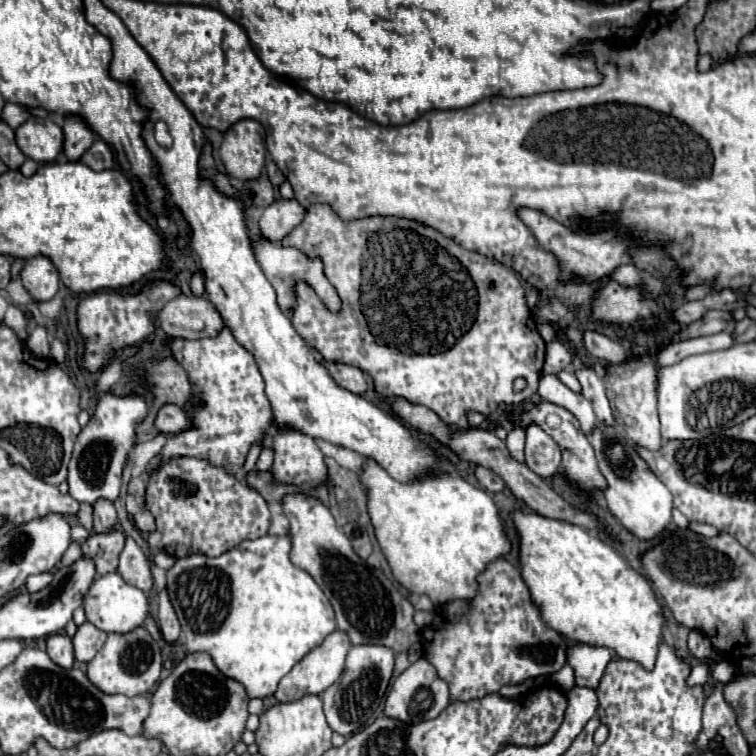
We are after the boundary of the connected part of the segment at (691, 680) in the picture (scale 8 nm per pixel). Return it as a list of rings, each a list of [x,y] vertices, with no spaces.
[[[698,663],[696,667],[692,667],[688,679],[686,679],[686,685],[690,687],[696,687],[696,685],[704,685],[704,681],[708,679],[708,665],[706,663]]]

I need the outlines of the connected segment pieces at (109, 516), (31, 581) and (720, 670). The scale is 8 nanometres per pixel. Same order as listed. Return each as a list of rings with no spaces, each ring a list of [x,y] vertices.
[[[96,501],[94,503],[94,527],[92,527],[92,535],[98,533],[110,533],[110,529],[114,529],[118,523],[116,517],[116,509],[110,501]]]
[[[38,573],[38,575],[30,575],[26,581],[26,589],[30,593],[36,593],[40,589],[46,589],[46,585],[50,585],[52,581],[52,573]]]
[[[720,661],[720,663],[716,663],[716,665],[712,667],[710,677],[712,677],[712,683],[716,685],[716,683],[722,683],[722,681],[728,681],[728,679],[732,677],[732,673],[734,673],[732,665],[730,665],[728,661]]]

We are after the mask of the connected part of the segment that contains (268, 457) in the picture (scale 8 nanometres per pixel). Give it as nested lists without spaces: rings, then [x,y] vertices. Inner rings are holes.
[[[264,449],[264,451],[260,453],[260,457],[258,457],[258,461],[256,461],[254,471],[256,471],[256,473],[266,473],[270,467],[272,467],[272,451],[270,451],[270,449]]]

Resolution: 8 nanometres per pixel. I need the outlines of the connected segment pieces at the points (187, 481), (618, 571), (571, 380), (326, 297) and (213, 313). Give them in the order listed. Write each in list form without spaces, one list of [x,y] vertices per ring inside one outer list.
[[[180,457],[170,459],[162,469],[154,471],[148,487],[146,487],[146,507],[156,519],[156,531],[150,533],[148,543],[156,551],[164,551],[170,557],[188,557],[194,553],[218,557],[230,551],[234,545],[246,539],[258,539],[268,533],[270,513],[266,501],[250,489],[246,483],[240,483],[236,477],[224,473],[224,469],[210,465],[204,459],[196,457]]]
[[[532,511],[514,513],[514,523],[520,533],[522,577],[532,593],[532,601],[542,611],[542,619],[572,643],[608,647],[622,659],[638,661],[648,671],[654,669],[666,617],[662,615],[652,583],[642,573],[632,569],[624,555],[606,545],[598,535],[592,535],[578,525],[546,519]]]
[[[560,371],[558,377],[560,377],[560,381],[562,381],[566,387],[570,387],[574,393],[580,393],[580,383],[578,383],[578,379],[576,379],[576,375],[574,375],[572,371]]]
[[[262,237],[256,243],[252,243],[252,245],[254,245],[254,253],[256,253],[256,259],[258,259],[264,275],[268,277],[268,281],[272,283],[272,287],[278,293],[278,305],[280,305],[282,311],[288,311],[288,309],[294,307],[294,291],[292,291],[292,287],[294,287],[296,281],[306,281],[310,287],[314,287],[316,293],[320,295],[320,299],[326,303],[326,307],[330,311],[338,311],[340,309],[340,299],[338,299],[334,287],[324,277],[320,259],[308,259],[304,253],[300,253],[294,247],[280,247],[280,245],[274,245],[274,243],[270,243],[270,241],[262,239]]]
[[[178,295],[158,313],[158,325],[168,337],[200,339],[214,337],[222,327],[222,317],[204,297]]]

